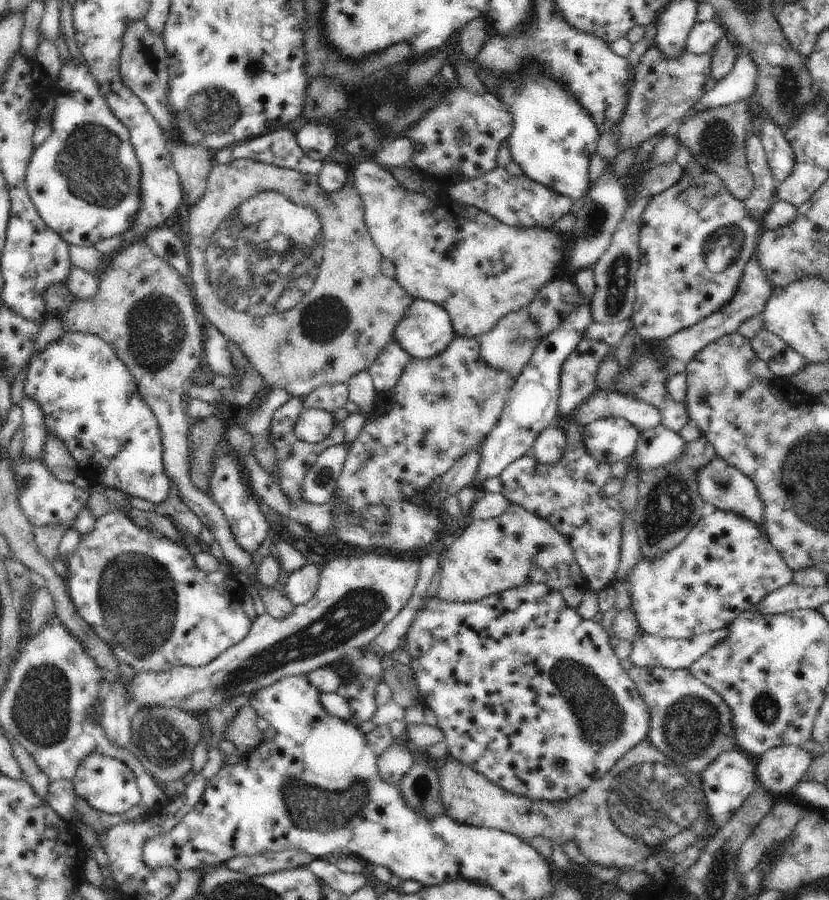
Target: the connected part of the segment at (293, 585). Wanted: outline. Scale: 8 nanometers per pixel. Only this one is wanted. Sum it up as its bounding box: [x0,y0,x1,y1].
[284,562,319,607]

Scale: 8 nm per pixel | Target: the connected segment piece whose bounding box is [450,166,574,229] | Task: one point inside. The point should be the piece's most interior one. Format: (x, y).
(519, 201)

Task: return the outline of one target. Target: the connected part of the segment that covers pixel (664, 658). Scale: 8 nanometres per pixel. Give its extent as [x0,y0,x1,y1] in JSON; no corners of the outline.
[627,627,729,669]

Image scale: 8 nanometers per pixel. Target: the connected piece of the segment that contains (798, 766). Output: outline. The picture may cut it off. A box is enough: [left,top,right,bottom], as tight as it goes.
[756,745,812,800]

